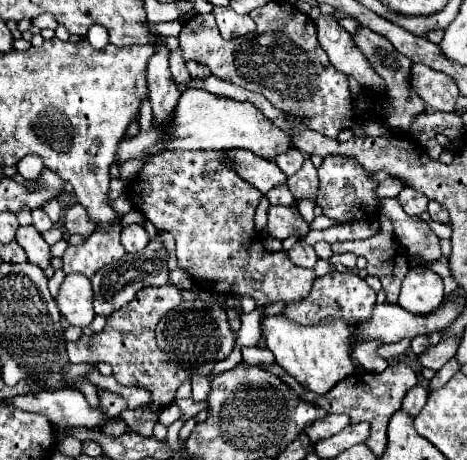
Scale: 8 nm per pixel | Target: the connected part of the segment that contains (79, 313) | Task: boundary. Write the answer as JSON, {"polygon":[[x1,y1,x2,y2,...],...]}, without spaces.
{"polygon":[[67,274,59,294,57,294,57,308,59,314,65,316,65,320,71,326,89,326,95,318,93,312,93,290,91,282,83,274]]}

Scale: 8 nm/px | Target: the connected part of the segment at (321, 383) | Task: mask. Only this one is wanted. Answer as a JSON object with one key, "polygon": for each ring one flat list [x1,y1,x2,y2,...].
{"polygon":[[285,316,263,318,263,332,267,336,267,348,275,354,275,362,293,376,301,386,315,394,327,394,341,378,353,374,351,362,351,338,353,330,345,322,323,322,319,326,301,326]]}

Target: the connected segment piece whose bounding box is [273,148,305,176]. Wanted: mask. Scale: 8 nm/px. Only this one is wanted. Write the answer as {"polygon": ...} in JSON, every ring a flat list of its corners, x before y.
{"polygon":[[291,148,291,150,287,150,287,154,279,154,279,158,273,158,273,160,287,176,291,176,303,166,305,156,297,148]]}

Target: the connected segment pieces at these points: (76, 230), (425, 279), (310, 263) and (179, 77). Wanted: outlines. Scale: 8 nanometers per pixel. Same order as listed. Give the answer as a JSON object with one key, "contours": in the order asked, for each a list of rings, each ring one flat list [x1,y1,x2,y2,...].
{"contours":[[[73,204,65,212,65,230,69,234,81,234,81,236,91,236,95,230,95,222,87,218,87,210,83,210,79,204]],[[421,266,411,268,401,286,399,306,411,314,425,316,435,312,441,306,441,302,443,302,441,276,437,276,429,268]],[[295,242,293,248,287,252,289,258,297,264,297,266,303,266,303,268,313,268,315,262,317,262,317,254,313,250,313,246,305,244,305,242]],[[181,46,171,52,169,62,171,62,171,74,173,74,175,82,177,82,177,88,179,88,179,92,183,92,187,88,187,82,189,82,189,72,187,72,183,56,181,56]]]}

